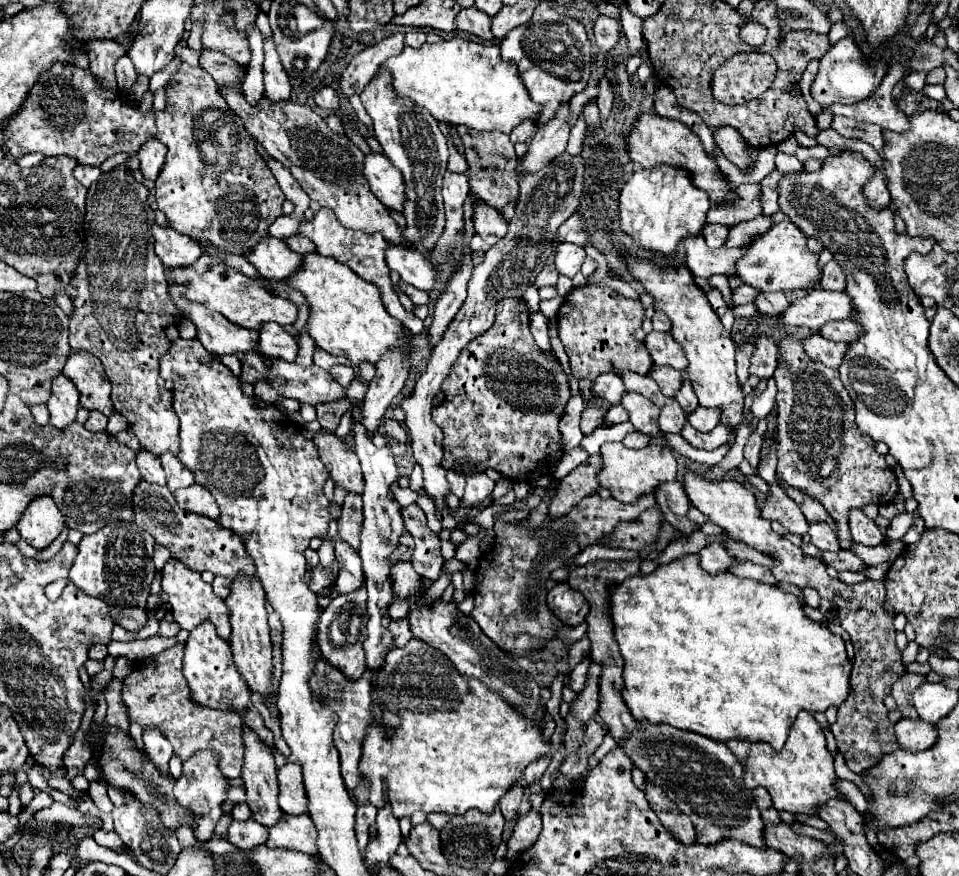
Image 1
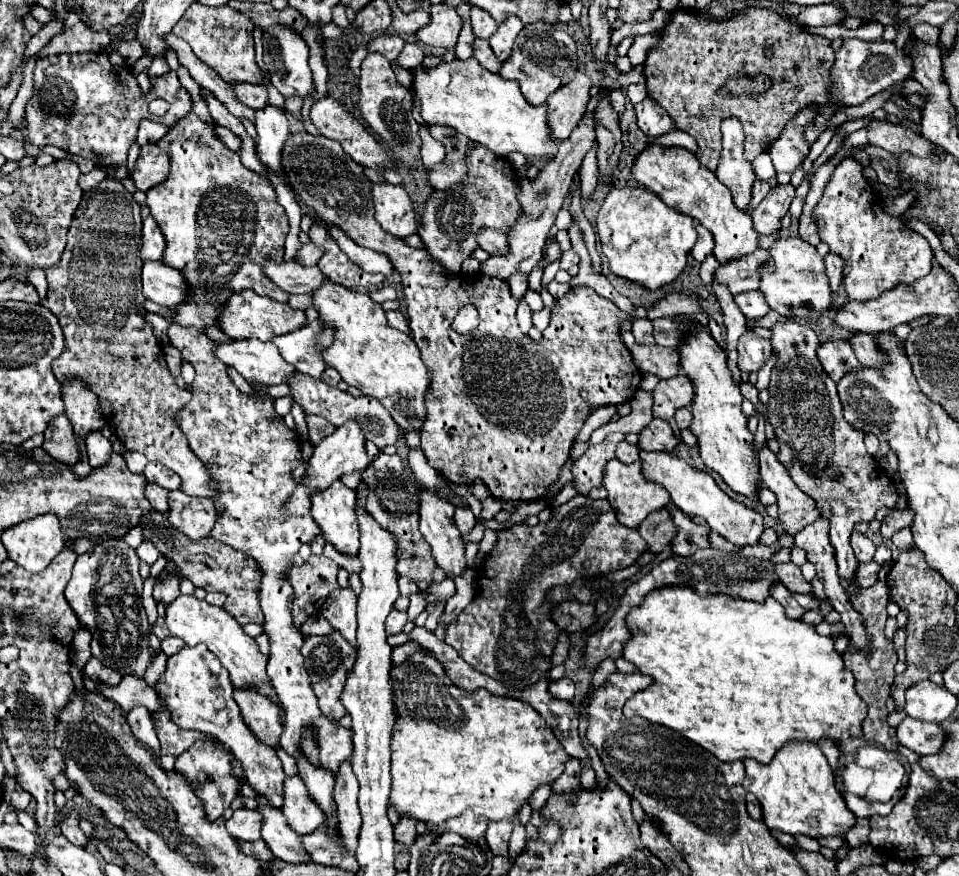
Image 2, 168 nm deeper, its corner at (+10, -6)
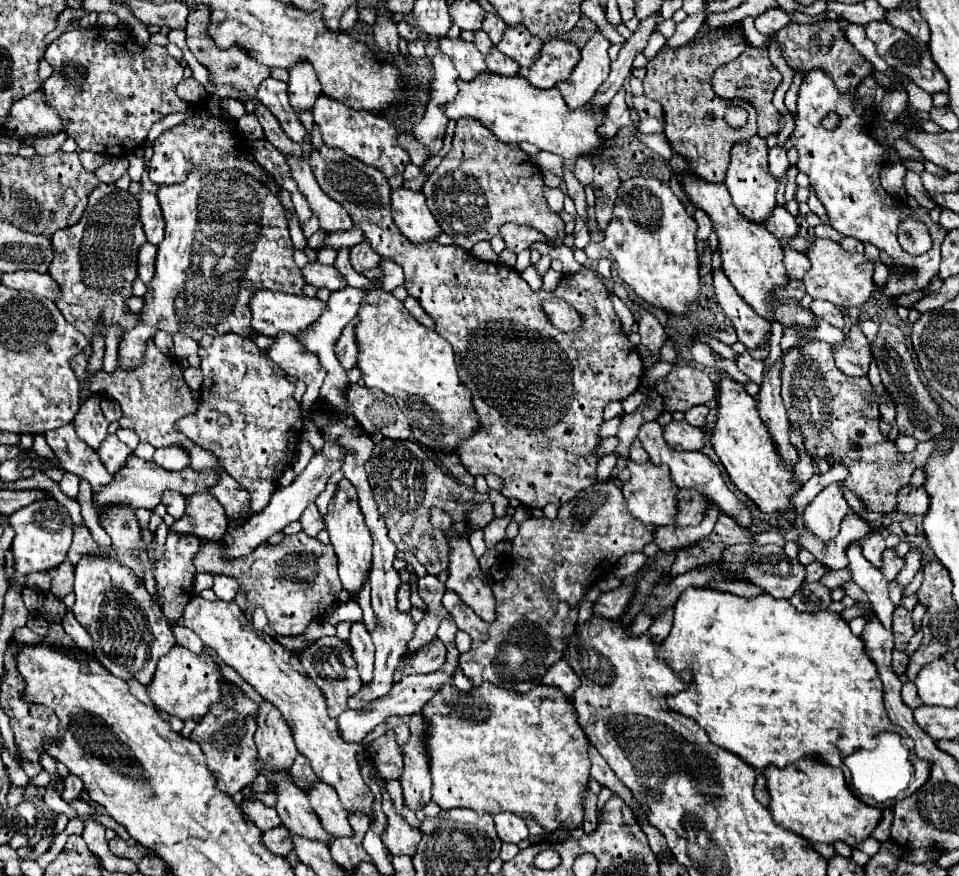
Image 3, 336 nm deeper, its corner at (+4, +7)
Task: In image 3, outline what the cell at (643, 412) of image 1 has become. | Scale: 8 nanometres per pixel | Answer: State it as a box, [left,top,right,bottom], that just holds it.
[663,419,705,451]

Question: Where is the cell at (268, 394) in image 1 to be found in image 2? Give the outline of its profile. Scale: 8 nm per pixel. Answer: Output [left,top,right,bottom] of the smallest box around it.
[215,338,295,386]

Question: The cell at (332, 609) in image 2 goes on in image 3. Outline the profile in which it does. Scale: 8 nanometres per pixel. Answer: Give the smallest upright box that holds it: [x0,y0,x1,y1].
[351,623,373,685]

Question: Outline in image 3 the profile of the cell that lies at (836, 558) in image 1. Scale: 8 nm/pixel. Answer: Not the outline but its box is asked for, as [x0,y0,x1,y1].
[883,549,905,581]

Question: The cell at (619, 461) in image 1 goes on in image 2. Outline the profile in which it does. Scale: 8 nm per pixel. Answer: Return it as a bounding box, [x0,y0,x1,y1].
[603,458,669,528]

